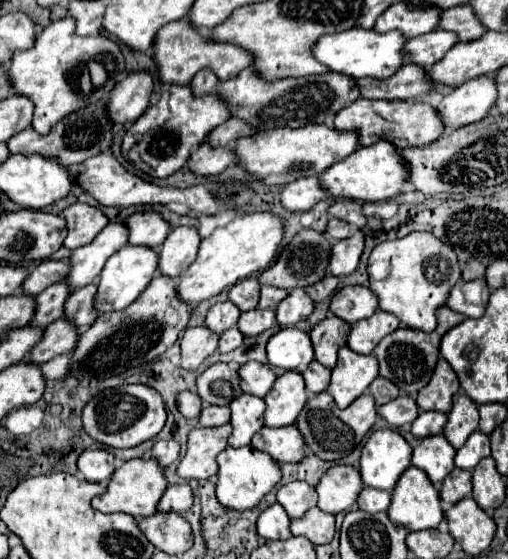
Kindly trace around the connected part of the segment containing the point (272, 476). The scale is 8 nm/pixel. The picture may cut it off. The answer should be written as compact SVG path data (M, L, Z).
M227 446L219 456L219 474L217 474L217 500L227 506L229 510L251 510L255 508L265 494L269 494L279 482L281 482L281 468L279 464L269 456L263 454L261 450L253 446L243 446L243 448L231 448Z

